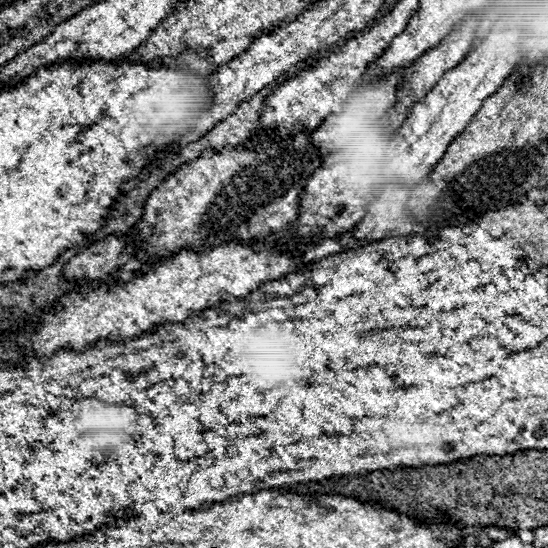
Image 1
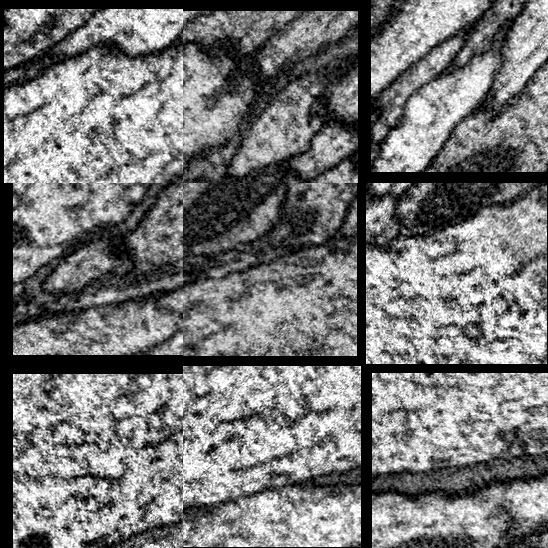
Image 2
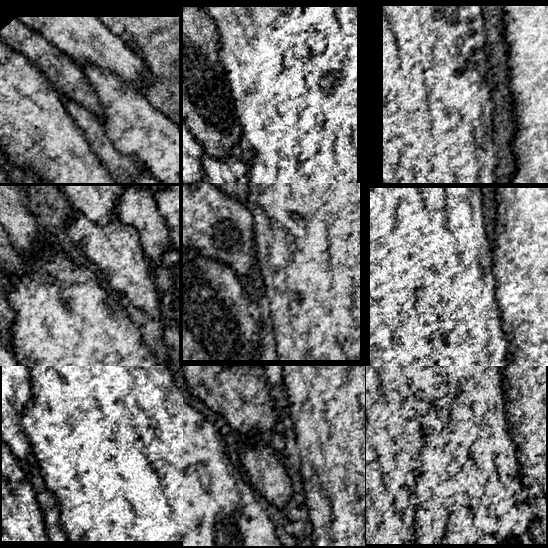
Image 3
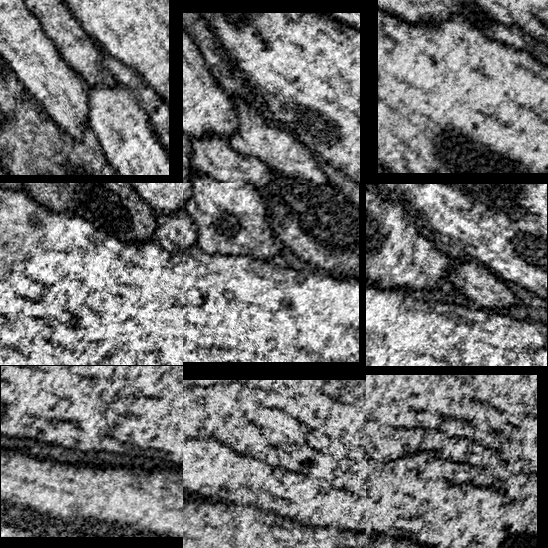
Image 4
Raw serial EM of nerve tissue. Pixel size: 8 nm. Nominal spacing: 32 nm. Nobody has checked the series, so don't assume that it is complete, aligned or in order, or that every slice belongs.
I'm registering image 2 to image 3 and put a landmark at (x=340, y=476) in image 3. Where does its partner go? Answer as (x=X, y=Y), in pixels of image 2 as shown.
(x=76, y=347)

